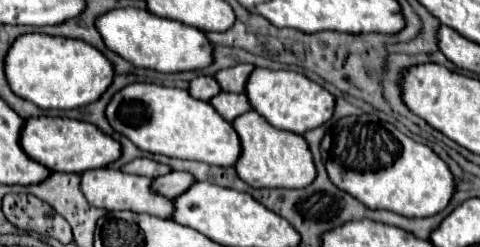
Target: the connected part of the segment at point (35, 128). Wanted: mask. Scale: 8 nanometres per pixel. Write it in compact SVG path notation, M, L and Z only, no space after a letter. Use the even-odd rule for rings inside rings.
M28 118L24 122L24 128L20 132L20 146L22 150L42 166L46 166L50 172L86 172L94 168L104 168L110 162L114 162L120 156L120 144L102 134L96 126L72 118Z

